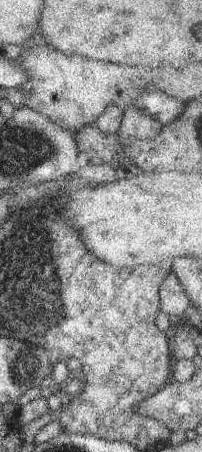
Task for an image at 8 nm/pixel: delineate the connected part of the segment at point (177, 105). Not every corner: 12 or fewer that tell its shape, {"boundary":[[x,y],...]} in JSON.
{"boundary":[[163,91],[145,93],[134,103],[166,124],[177,121],[184,104]]}

